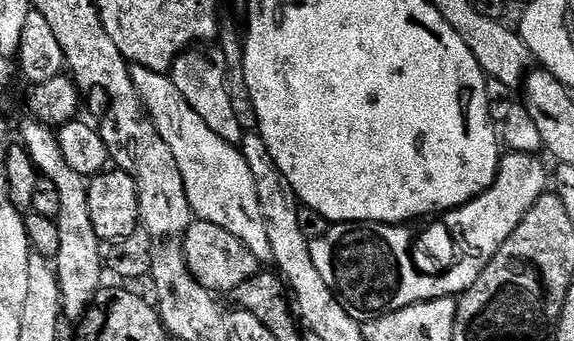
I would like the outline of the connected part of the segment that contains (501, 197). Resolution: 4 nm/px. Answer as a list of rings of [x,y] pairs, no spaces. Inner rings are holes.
[[[530,152],[507,153],[498,163],[498,175],[494,177],[494,183],[483,194],[459,206],[457,210],[446,211],[450,218],[454,218],[450,226],[458,226],[458,230],[462,230],[462,238],[466,238],[462,246],[466,246],[474,258],[492,260],[492,256],[500,252],[504,240],[516,232],[520,220],[524,220],[532,204],[536,204],[538,197],[547,193],[547,190],[548,170],[546,174],[546,166],[538,156]]]

